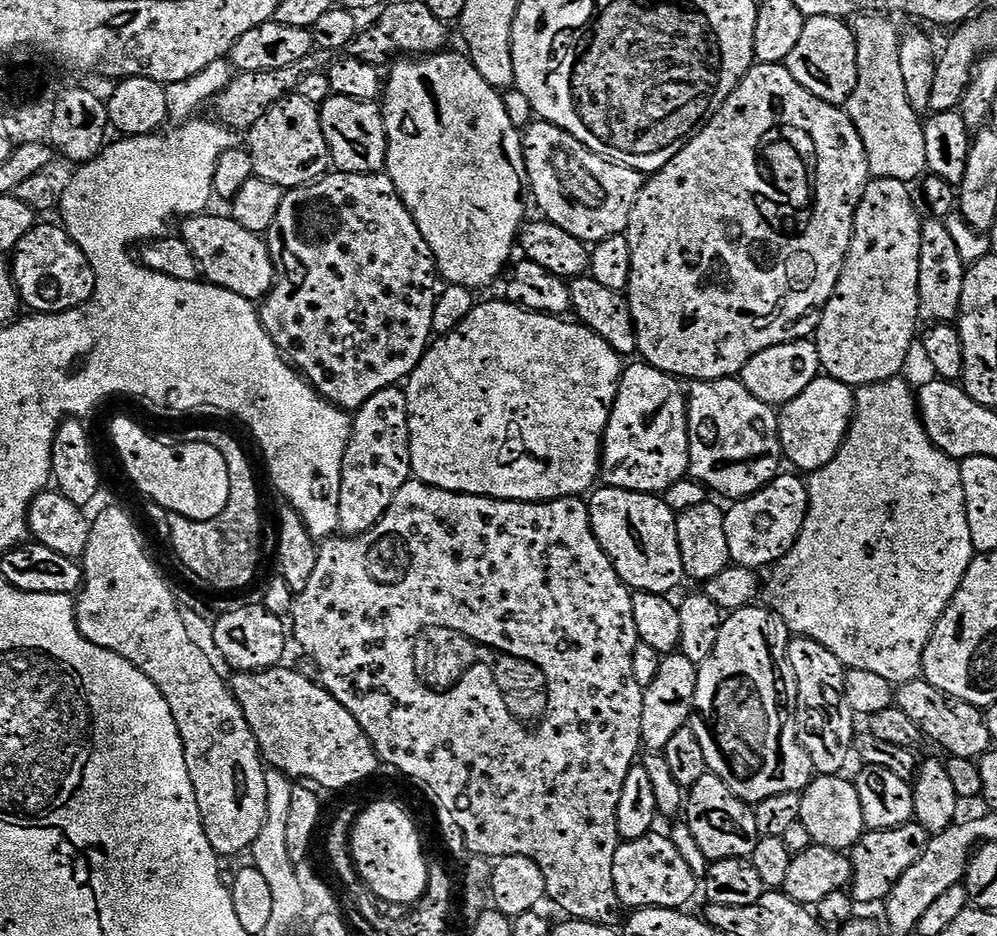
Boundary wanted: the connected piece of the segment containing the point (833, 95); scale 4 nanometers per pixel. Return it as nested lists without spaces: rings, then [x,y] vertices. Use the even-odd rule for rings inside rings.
[[[810,16],[804,21],[802,38],[790,50],[786,61],[790,74],[810,94],[822,102],[837,106],[847,105],[858,82],[858,46],[851,27],[838,16]]]

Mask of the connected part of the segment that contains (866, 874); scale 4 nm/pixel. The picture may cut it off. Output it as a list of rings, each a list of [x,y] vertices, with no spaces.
[[[909,822],[897,828],[865,831],[864,837],[850,850],[852,862],[850,892],[857,905],[864,906],[864,904],[874,903],[875,900],[884,902],[888,899],[892,888],[906,870],[922,858],[929,839],[929,832],[917,822]]]

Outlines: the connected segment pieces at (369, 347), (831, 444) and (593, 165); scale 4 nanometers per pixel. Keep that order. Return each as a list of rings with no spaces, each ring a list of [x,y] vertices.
[[[332,170],[327,175],[321,176],[313,184],[291,189],[285,195],[280,212],[276,216],[276,224],[279,227],[292,228],[288,232],[289,238],[296,244],[301,243],[296,256],[300,259],[301,266],[304,267],[304,273],[301,274],[300,281],[293,288],[290,281],[284,280],[284,278],[277,279],[272,291],[259,305],[258,311],[269,338],[284,353],[288,363],[328,403],[345,410],[358,409],[370,398],[374,398],[374,394],[378,394],[378,390],[390,388],[407,381],[408,377],[412,375],[412,371],[418,366],[418,362],[422,362],[425,352],[430,347],[430,341],[433,339],[434,310],[436,309],[436,298],[438,289],[442,284],[442,277],[436,270],[434,250],[430,250],[426,238],[422,238],[422,230],[418,230],[416,220],[410,214],[407,206],[404,205],[404,199],[396,193],[396,187],[391,178],[386,174],[373,174],[371,172],[346,173]]]
[[[821,374],[817,377],[816,380],[810,382],[810,386],[806,387],[806,390],[802,391],[802,393],[798,394],[796,398],[790,401],[788,404],[783,405],[779,409],[779,417],[780,417],[780,441],[784,446],[784,454],[789,465],[793,464],[796,469],[804,474],[811,474],[818,471],[822,466],[826,466],[832,459],[837,456],[840,452],[840,447],[844,445],[844,439],[848,436],[848,430],[852,426],[852,421],[854,419],[854,413],[856,410],[856,398],[853,392],[853,389],[849,387],[849,385],[843,384],[842,382],[838,382],[837,380],[833,380],[831,376],[827,374]]]
[[[537,119],[530,124],[523,133],[522,143],[524,146],[523,171],[530,185],[531,199],[533,196],[537,206],[544,211],[541,212],[543,219],[592,246],[597,245],[601,240],[627,233],[632,211],[646,183],[645,173],[627,168],[625,164],[616,164],[605,156],[594,154],[590,149],[585,148],[582,142],[578,142],[578,138],[548,123],[547,120]]]

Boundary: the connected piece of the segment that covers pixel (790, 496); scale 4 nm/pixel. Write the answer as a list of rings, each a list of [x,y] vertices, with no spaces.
[[[787,474],[776,476],[765,488],[758,490],[753,496],[748,496],[744,500],[735,501],[725,511],[726,540],[730,542],[730,558],[733,565],[749,570],[764,567],[767,569],[780,561],[783,556],[787,556],[788,551],[798,542],[808,513],[808,486],[799,475],[796,476],[787,476]]]

